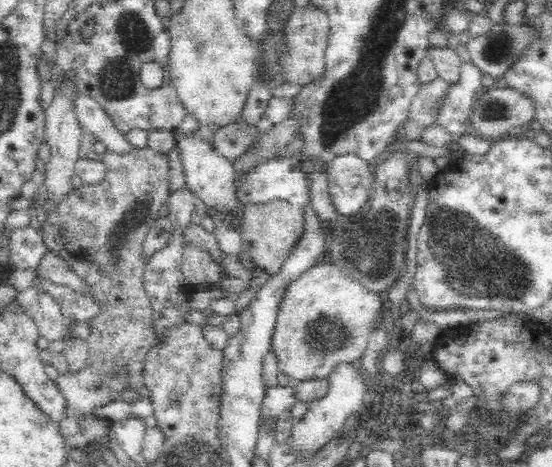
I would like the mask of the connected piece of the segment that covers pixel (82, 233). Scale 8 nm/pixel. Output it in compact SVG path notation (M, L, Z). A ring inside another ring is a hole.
M148 146L130 151L114 151L107 148L96 158L104 164L106 171L102 181L94 185L73 188L58 204L58 209L50 214L44 223L43 240L49 250L69 261L74 271L88 284L94 287L94 294L100 300L102 307L100 317L94 320L94 329L87 341L89 347L88 367L74 375L59 375L55 380L60 394L64 398L64 413L57 422L58 432L68 439L80 432L80 425L88 415L98 408L104 407L114 399L119 399L119 392L124 389L140 387L142 367L148 349L157 341L156 319L150 299L142 286L142 269L148 260L141 255L143 240L160 216L158 211L166 205L168 196L172 193L174 182L171 179L171 161L168 153L160 153Z

